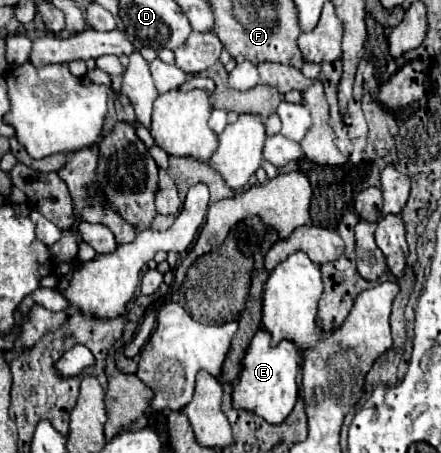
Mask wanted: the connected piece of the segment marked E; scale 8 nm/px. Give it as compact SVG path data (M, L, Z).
M259 330L251 340L247 354L243 358L243 372L233 388L233 406L249 410L269 424L281 424L293 410L299 394L299 352L293 342L279 342L277 346L271 344L271 336L265 330Z

